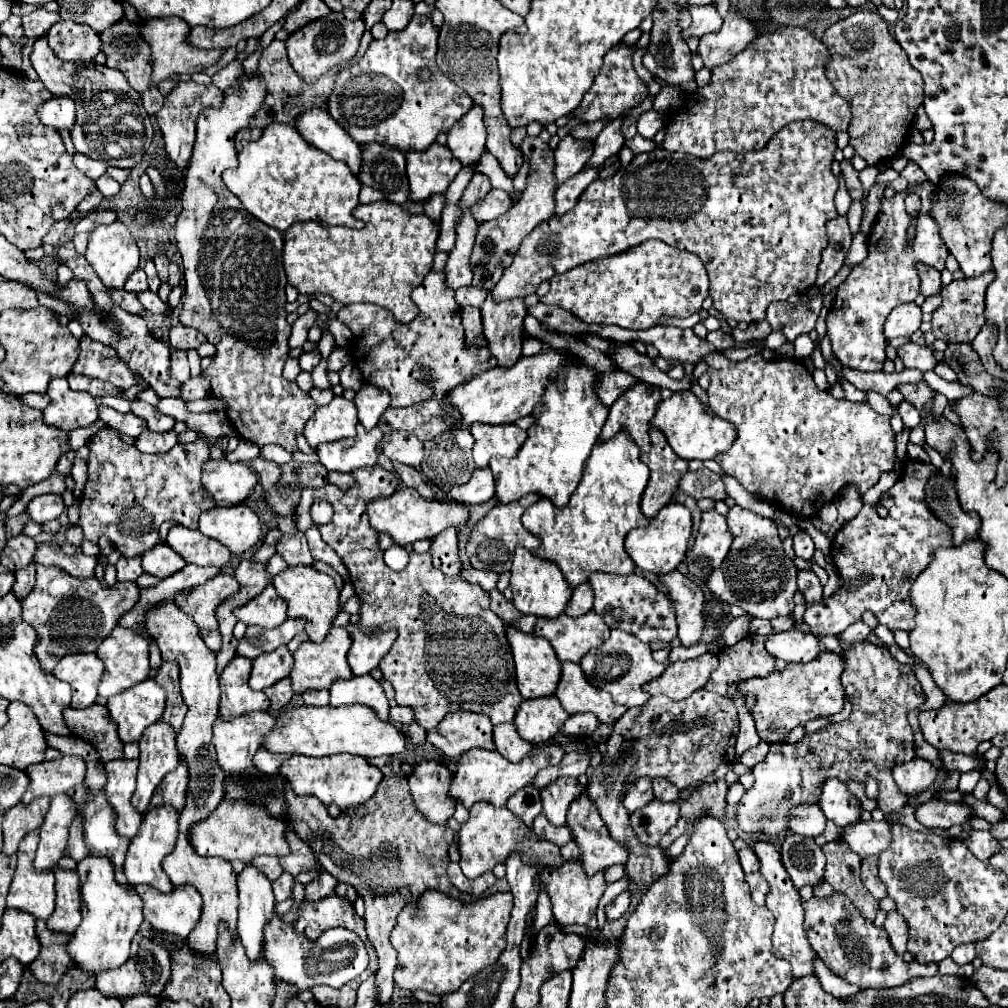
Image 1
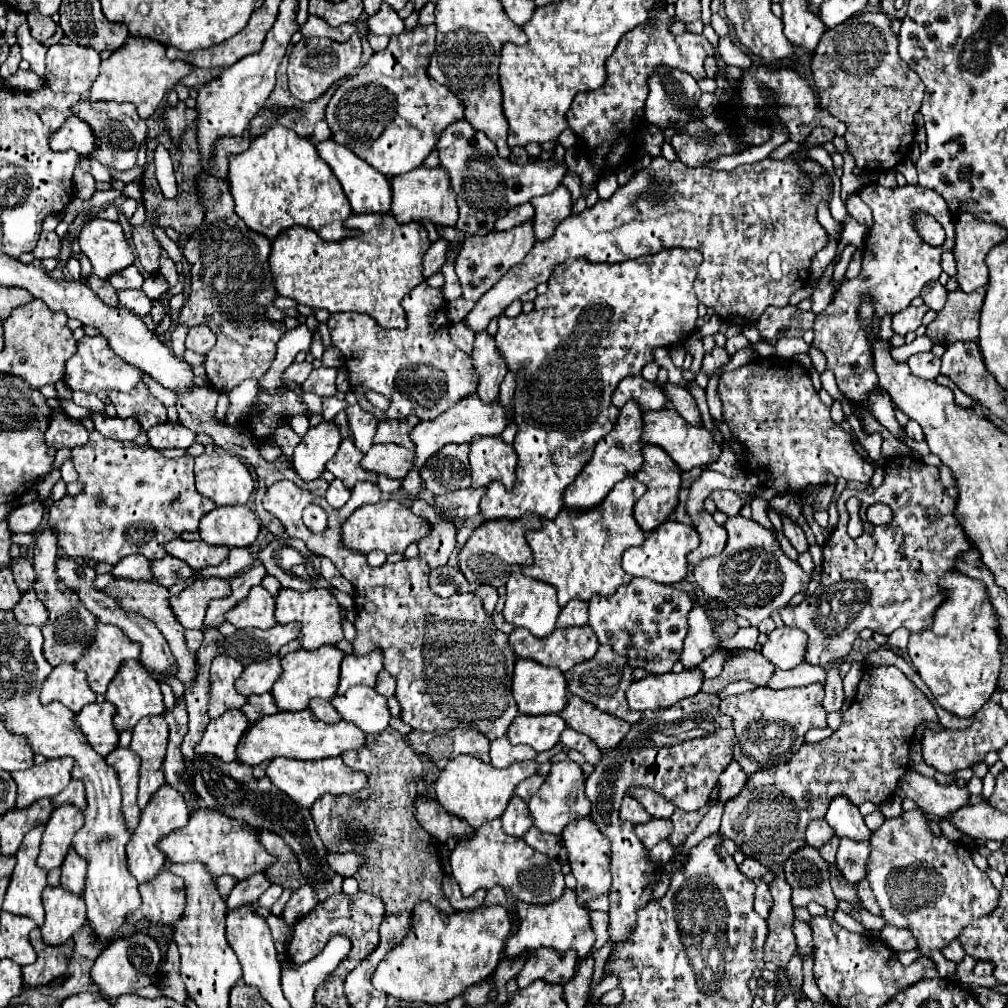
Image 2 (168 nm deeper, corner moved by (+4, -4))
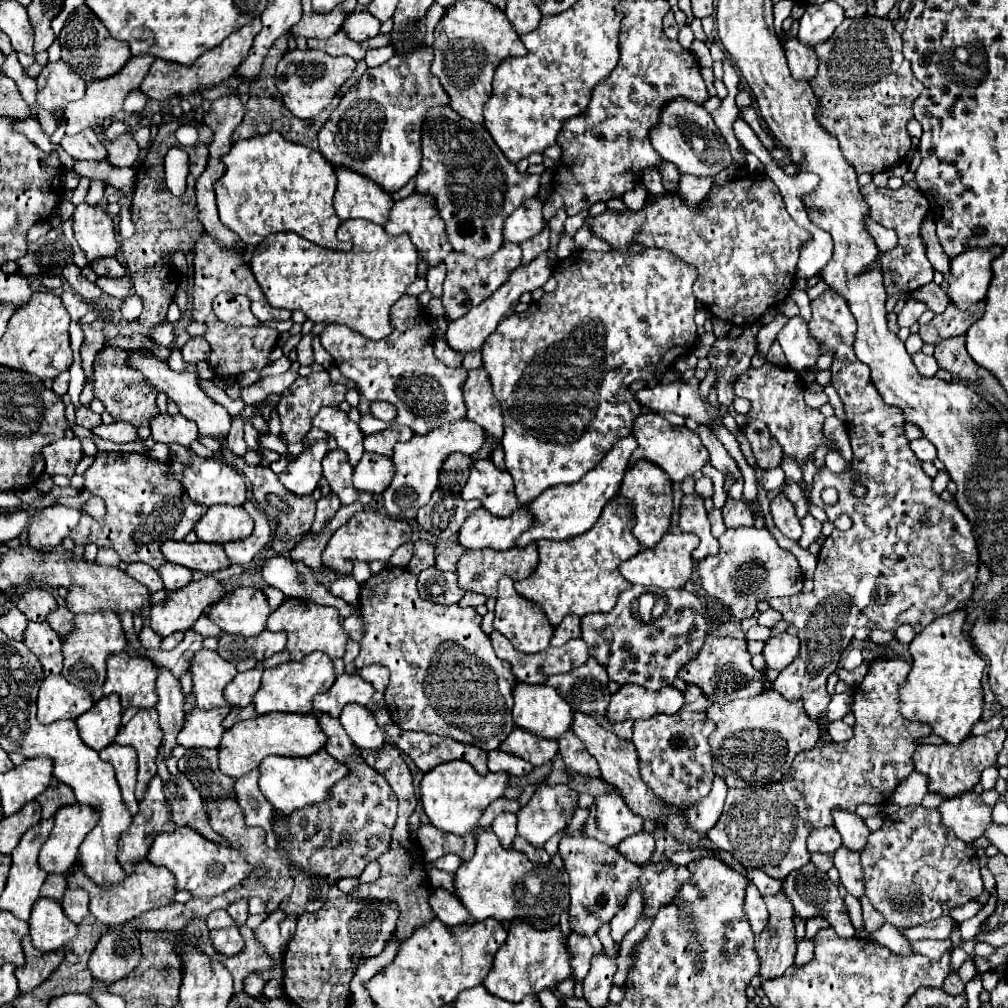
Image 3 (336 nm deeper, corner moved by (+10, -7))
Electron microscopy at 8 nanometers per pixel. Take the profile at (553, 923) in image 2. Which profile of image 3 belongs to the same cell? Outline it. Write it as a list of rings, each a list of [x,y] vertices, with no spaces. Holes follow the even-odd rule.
[[[513,919],[509,927],[507,941],[499,947],[493,969],[485,979],[485,987],[491,995],[501,997],[510,1002],[520,1002],[525,995],[537,995],[543,989],[555,991],[555,987],[573,977],[569,949],[565,947],[565,939],[561,937],[559,925],[553,929],[541,929],[537,931],[535,927],[529,927],[529,923]]]

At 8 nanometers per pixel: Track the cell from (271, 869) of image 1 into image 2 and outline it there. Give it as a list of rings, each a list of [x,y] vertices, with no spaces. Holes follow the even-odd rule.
[[[257,872],[255,876],[251,876],[251,878],[247,878],[247,880],[241,880],[239,884],[235,884],[233,892],[231,892],[229,898],[227,898],[229,910],[239,908],[239,906],[245,906],[245,904],[255,904],[255,902],[259,900],[259,896],[261,896],[267,888],[269,888],[269,884],[267,884],[263,872]]]

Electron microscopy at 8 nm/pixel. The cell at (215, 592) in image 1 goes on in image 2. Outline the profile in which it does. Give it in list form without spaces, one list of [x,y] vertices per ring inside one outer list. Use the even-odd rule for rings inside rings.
[[[205,578],[205,580],[197,580],[181,594],[171,596],[169,606],[183,628],[203,628],[203,616],[207,604],[213,598],[227,598],[229,594],[231,594],[229,580]]]

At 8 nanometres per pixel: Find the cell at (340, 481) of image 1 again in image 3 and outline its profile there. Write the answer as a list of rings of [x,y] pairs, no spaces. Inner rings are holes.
[[[323,495],[319,501],[317,501],[317,513],[315,513],[315,521],[313,521],[313,527],[311,531],[313,533],[319,533],[337,513],[337,509],[341,507],[341,501],[335,497],[335,495]]]

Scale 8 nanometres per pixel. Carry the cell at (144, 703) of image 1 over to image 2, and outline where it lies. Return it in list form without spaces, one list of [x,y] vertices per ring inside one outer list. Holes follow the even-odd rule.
[[[137,660],[123,662],[123,666],[119,668],[117,676],[111,680],[111,684],[109,684],[107,692],[105,692],[105,700],[111,702],[117,708],[115,726],[117,726],[119,732],[121,730],[131,730],[145,716],[153,716],[153,714],[163,714],[165,712],[163,694],[161,694],[159,682],[149,672],[143,672],[143,666]]]

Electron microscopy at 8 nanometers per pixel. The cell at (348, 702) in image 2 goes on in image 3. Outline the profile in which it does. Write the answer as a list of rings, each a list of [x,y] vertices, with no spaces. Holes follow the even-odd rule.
[[[347,703],[339,719],[357,747],[375,751],[385,743],[385,731],[377,725],[377,719],[369,707],[359,703]]]

